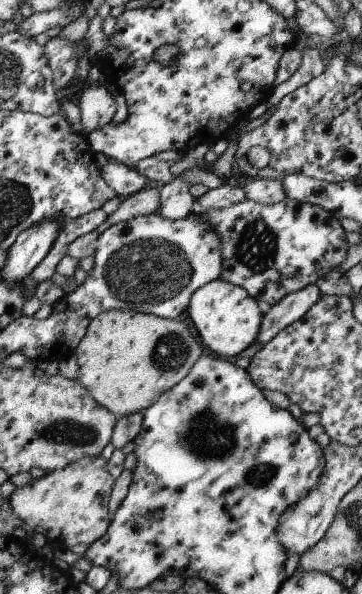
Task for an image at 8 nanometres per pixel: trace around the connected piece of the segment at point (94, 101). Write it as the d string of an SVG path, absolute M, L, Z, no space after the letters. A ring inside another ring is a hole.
M103 83L97 86L93 84L85 89L77 106L84 134L109 125L115 112L114 97Z

